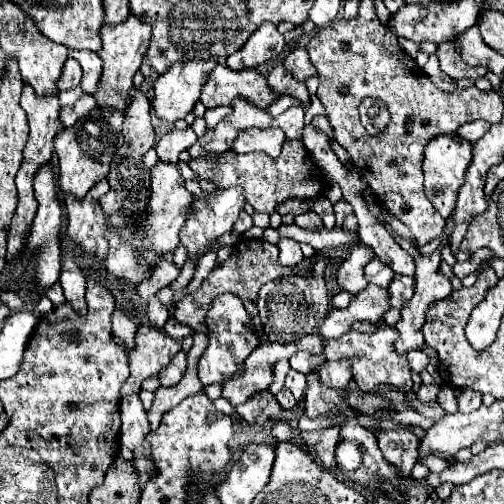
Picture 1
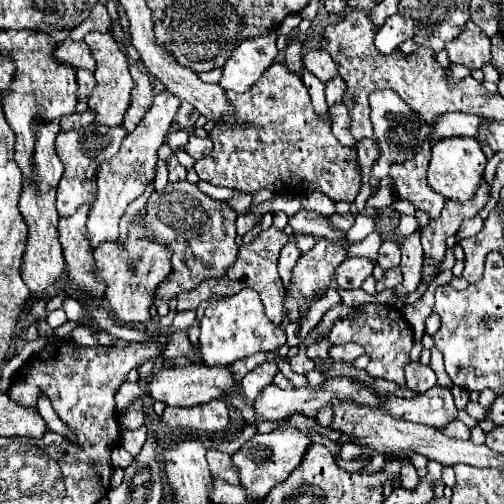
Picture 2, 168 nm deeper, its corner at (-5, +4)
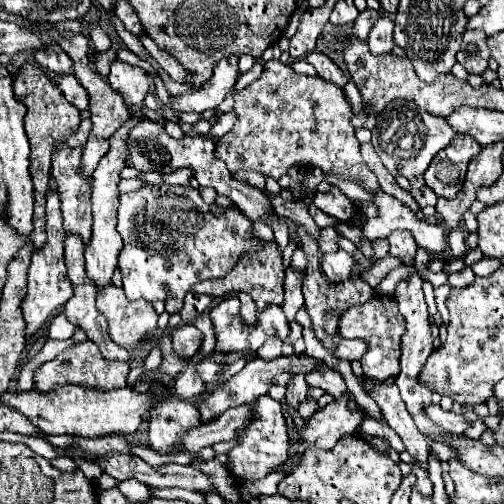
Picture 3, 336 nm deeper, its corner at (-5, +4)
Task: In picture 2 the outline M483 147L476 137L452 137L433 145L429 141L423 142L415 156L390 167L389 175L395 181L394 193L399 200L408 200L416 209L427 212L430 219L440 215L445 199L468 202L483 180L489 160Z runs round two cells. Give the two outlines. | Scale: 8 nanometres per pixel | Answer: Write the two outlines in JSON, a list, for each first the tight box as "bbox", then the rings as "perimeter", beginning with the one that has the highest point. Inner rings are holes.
[{"bbox":[425,136,489,202],"perimeter":[[[463,136],[439,140],[431,145],[431,158],[425,173],[429,188],[442,195],[444,199],[468,202],[483,180],[489,160],[482,150],[483,147],[476,137]]]},{"bbox":[389,141,445,219],"perimeter":[[[425,141],[411,159],[392,165],[389,175],[395,181],[393,189],[398,199],[408,200],[416,209],[427,212],[429,218],[433,219],[440,215],[445,199],[432,191],[425,180],[430,158],[431,143]]]}]

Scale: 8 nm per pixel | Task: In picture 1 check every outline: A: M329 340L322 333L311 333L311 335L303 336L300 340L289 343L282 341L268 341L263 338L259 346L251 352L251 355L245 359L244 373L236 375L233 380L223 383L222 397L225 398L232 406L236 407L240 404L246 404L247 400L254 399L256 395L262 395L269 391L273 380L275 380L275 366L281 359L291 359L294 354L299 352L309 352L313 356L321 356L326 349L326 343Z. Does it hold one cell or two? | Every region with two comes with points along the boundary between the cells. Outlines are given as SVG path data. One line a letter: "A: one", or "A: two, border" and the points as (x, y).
A: one

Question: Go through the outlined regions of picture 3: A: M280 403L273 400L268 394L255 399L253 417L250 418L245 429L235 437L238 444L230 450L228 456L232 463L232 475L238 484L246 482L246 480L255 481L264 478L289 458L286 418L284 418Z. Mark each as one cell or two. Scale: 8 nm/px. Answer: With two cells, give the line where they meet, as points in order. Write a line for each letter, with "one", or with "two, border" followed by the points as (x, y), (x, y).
A: one

